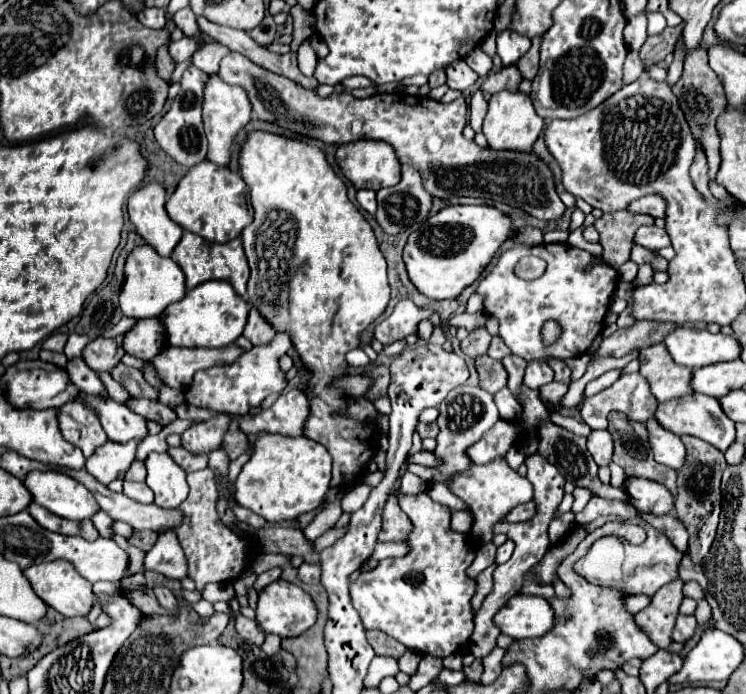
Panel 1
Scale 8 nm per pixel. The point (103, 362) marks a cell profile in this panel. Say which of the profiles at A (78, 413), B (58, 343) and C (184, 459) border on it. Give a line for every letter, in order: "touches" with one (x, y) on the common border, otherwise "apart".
A: apart
B: apart
C: apart

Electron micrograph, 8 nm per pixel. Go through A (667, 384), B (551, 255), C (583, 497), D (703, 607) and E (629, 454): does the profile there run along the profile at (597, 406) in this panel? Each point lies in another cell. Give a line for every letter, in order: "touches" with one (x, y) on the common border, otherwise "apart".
A: touches (649, 387)
B: apart
C: apart
D: apart
E: touches (625, 418)

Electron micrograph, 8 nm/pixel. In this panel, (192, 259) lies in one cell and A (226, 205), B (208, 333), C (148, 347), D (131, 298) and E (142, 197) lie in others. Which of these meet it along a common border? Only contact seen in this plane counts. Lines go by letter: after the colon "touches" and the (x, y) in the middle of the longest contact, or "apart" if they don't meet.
A: touches (208, 240)
B: touches (219, 279)
C: apart
D: touches (181, 270)
E: touches (177, 243)

